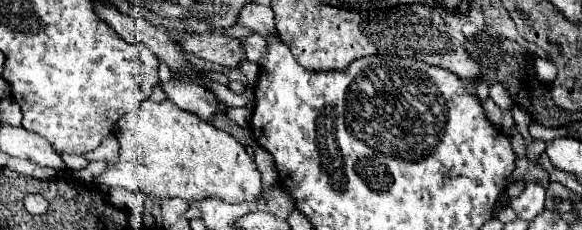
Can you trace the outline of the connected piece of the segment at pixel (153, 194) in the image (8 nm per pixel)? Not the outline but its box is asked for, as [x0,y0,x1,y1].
[95,99,261,203]

